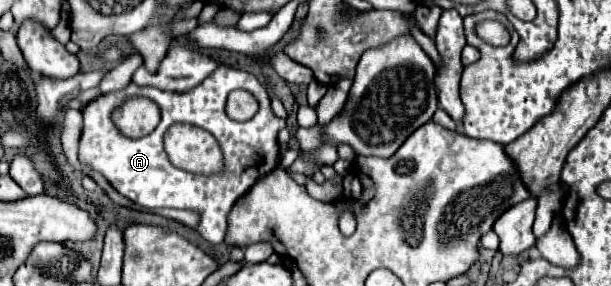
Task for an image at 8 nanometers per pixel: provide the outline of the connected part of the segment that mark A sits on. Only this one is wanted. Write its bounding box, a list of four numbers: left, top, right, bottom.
[79,66,285,244]

